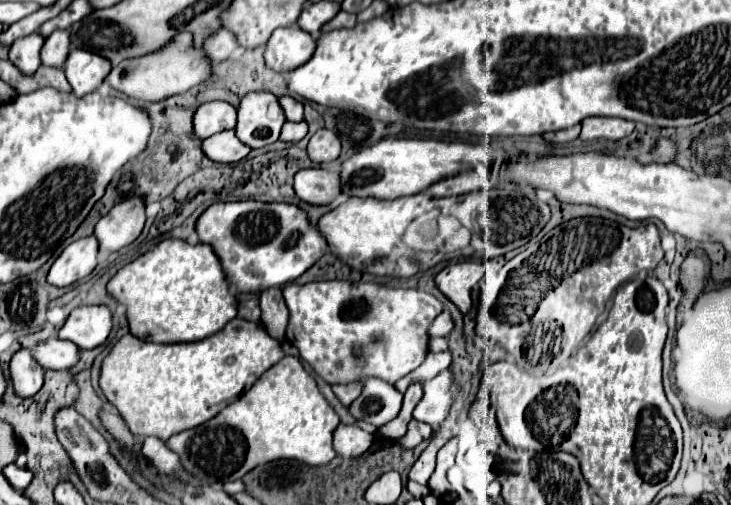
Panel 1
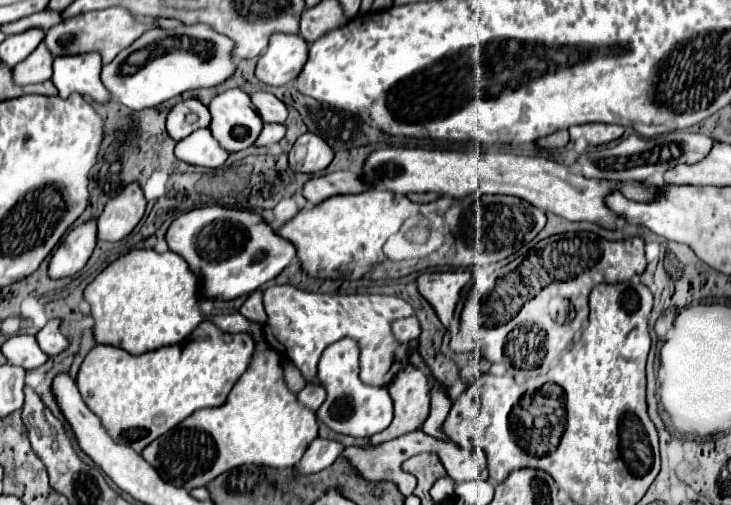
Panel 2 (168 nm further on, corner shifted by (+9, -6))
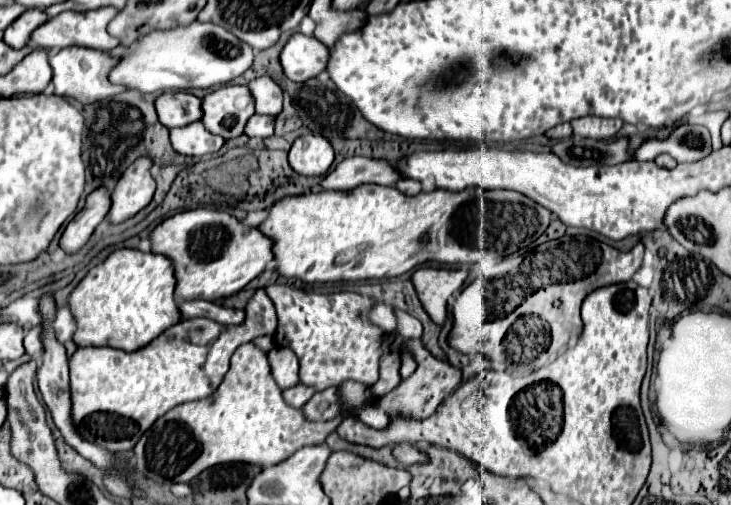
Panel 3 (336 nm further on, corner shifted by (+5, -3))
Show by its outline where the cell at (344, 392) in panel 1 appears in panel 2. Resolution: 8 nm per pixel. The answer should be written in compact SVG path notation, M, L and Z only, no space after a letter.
M305 385L305 389L299 391L297 397L305 407L317 411L323 405L323 399L327 399L327 393L323 391L321 385Z

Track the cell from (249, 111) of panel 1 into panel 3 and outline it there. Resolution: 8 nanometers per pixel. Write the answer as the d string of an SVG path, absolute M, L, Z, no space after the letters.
M223 86L209 92L203 100L203 126L225 140L243 134L247 120L255 114L253 96L247 86Z

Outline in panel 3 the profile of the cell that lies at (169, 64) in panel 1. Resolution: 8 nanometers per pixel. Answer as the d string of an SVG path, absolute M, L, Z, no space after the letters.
M193 22L185 28L157 30L143 36L129 48L113 48L109 54L121 58L109 80L139 92L175 92L227 84L249 70L255 60L255 52L249 44L243 44L225 28L209 22Z

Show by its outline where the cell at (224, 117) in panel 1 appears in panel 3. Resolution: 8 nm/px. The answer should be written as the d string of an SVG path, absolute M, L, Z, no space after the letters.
M165 92L155 100L155 110L163 126L177 128L201 118L201 100L189 92Z

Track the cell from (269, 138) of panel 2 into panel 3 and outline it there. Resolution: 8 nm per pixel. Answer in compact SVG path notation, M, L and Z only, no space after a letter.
M251 116L251 120L247 120L247 136L257 136L257 138L267 138L273 134L275 128L275 118L273 116Z

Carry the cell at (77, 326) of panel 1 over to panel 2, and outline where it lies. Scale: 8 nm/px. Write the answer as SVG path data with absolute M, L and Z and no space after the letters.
M51 319L51 321L37 333L37 343L39 343L39 347L41 347L47 355L55 357L55 355L63 353L63 351L69 347L71 339L69 339L69 335L65 335L65 333L61 331L61 319Z

